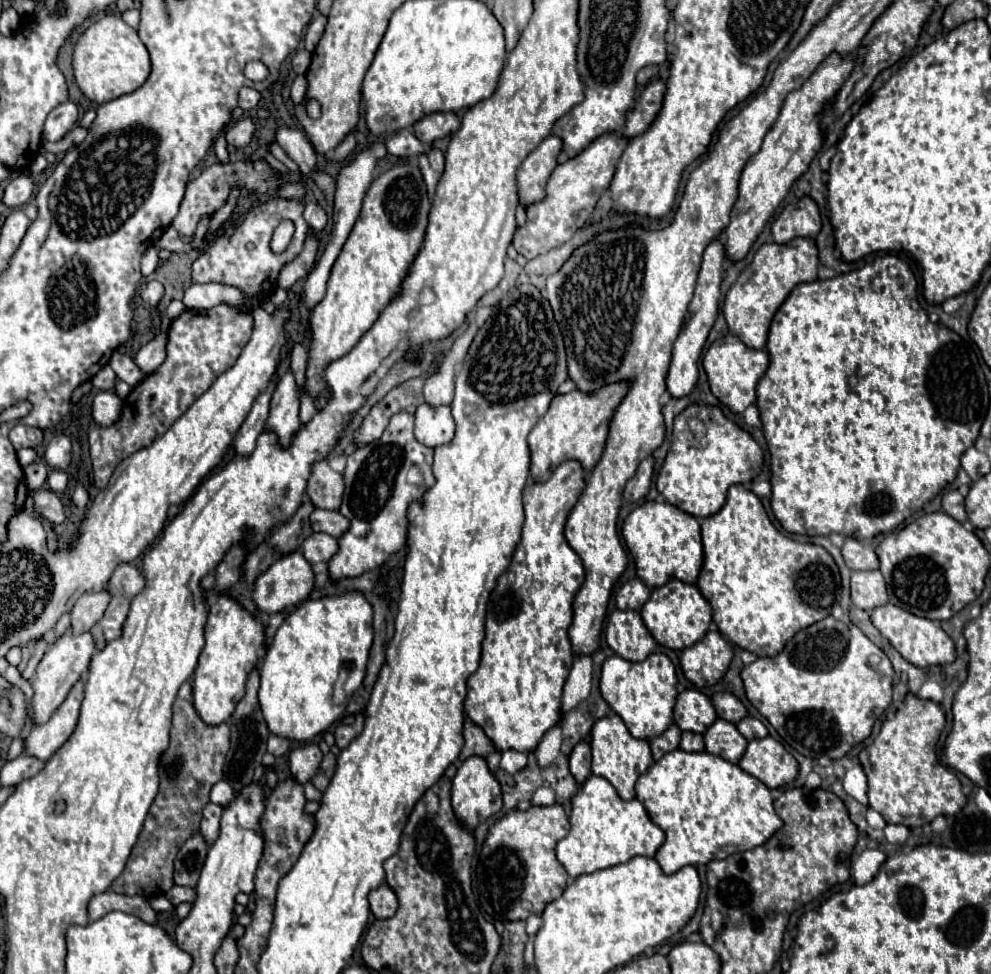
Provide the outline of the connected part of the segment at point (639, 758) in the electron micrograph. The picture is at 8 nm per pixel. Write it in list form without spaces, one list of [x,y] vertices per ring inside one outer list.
[[[609,715],[603,719],[597,719],[591,729],[591,751],[593,751],[593,775],[605,777],[619,793],[621,799],[633,799],[635,797],[635,781],[639,775],[643,775],[649,765],[653,763],[649,743],[645,739],[635,739],[623,719],[619,715]]]

